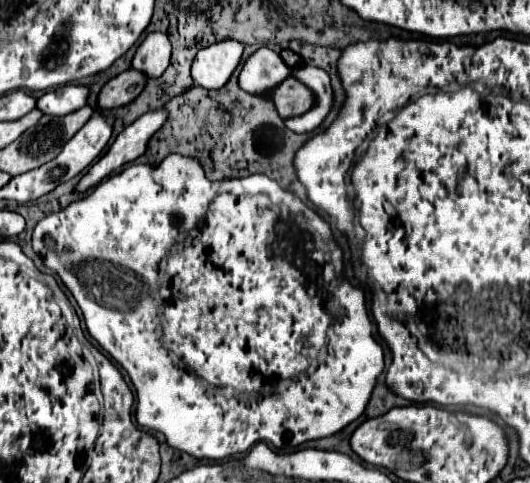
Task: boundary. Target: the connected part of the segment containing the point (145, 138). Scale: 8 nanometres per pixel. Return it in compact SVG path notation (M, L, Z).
M159 108L159 110L143 114L131 126L127 126L115 138L111 148L99 158L99 162L95 162L89 168L89 172L81 178L81 182L77 186L77 192L85 192L87 188L97 186L101 180L105 180L107 176L117 172L127 162L133 162L139 156L143 156L151 136L165 124L165 120L167 120L167 110Z

